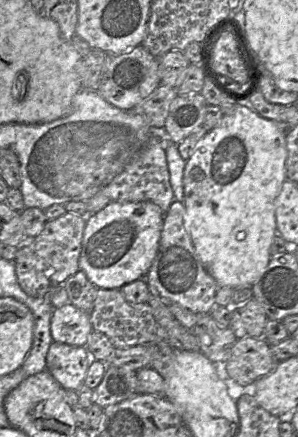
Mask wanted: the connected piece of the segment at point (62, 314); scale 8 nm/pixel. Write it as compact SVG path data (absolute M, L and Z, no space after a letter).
M68 302L53 308L50 330L53 341L86 347L93 327L89 314Z

